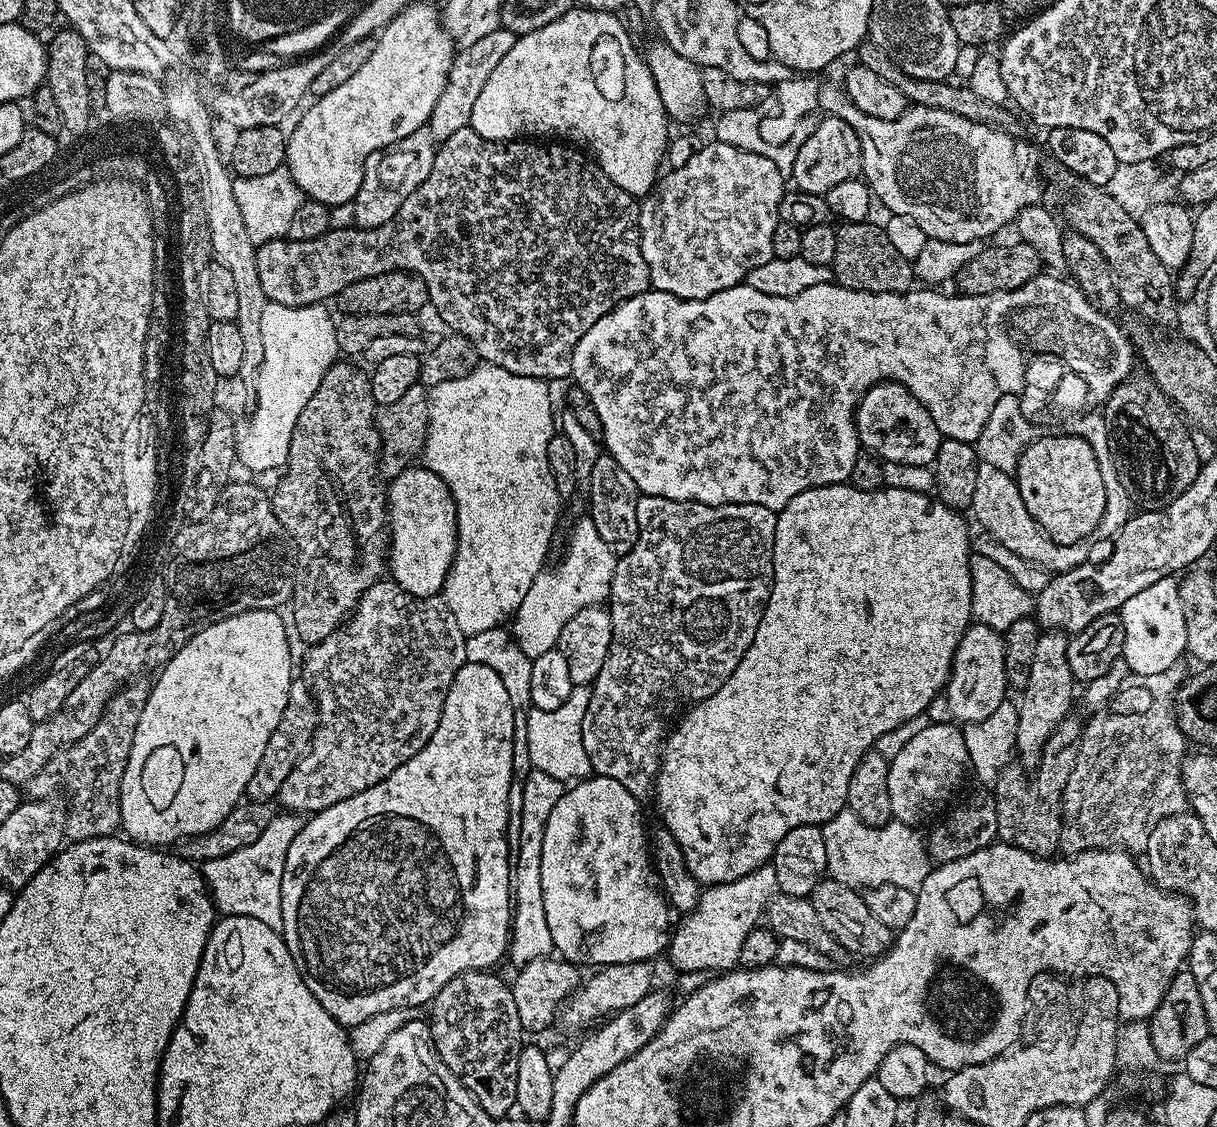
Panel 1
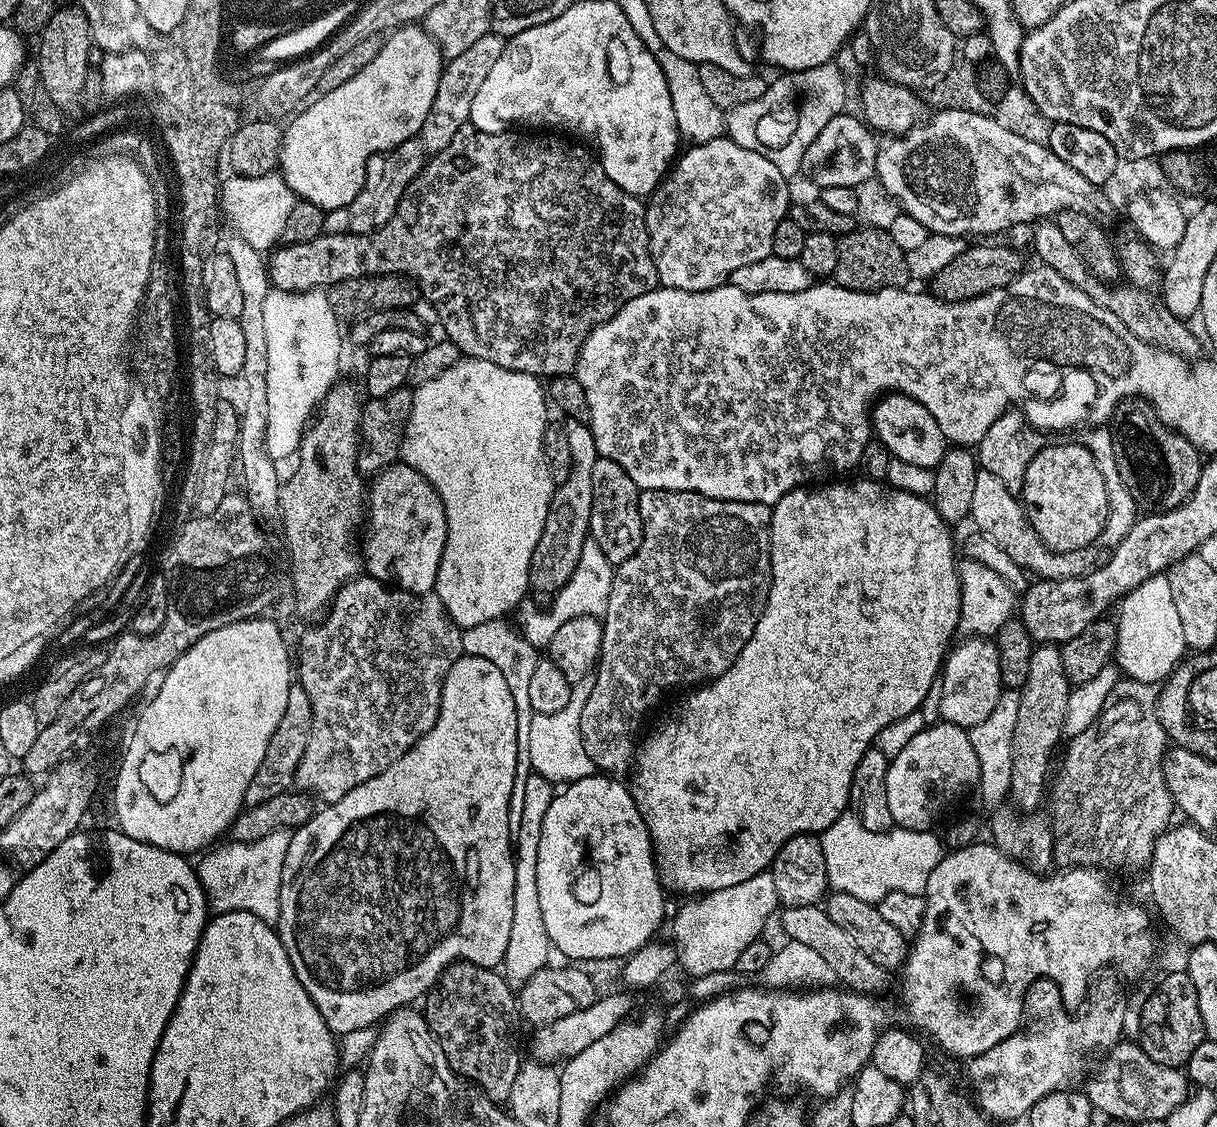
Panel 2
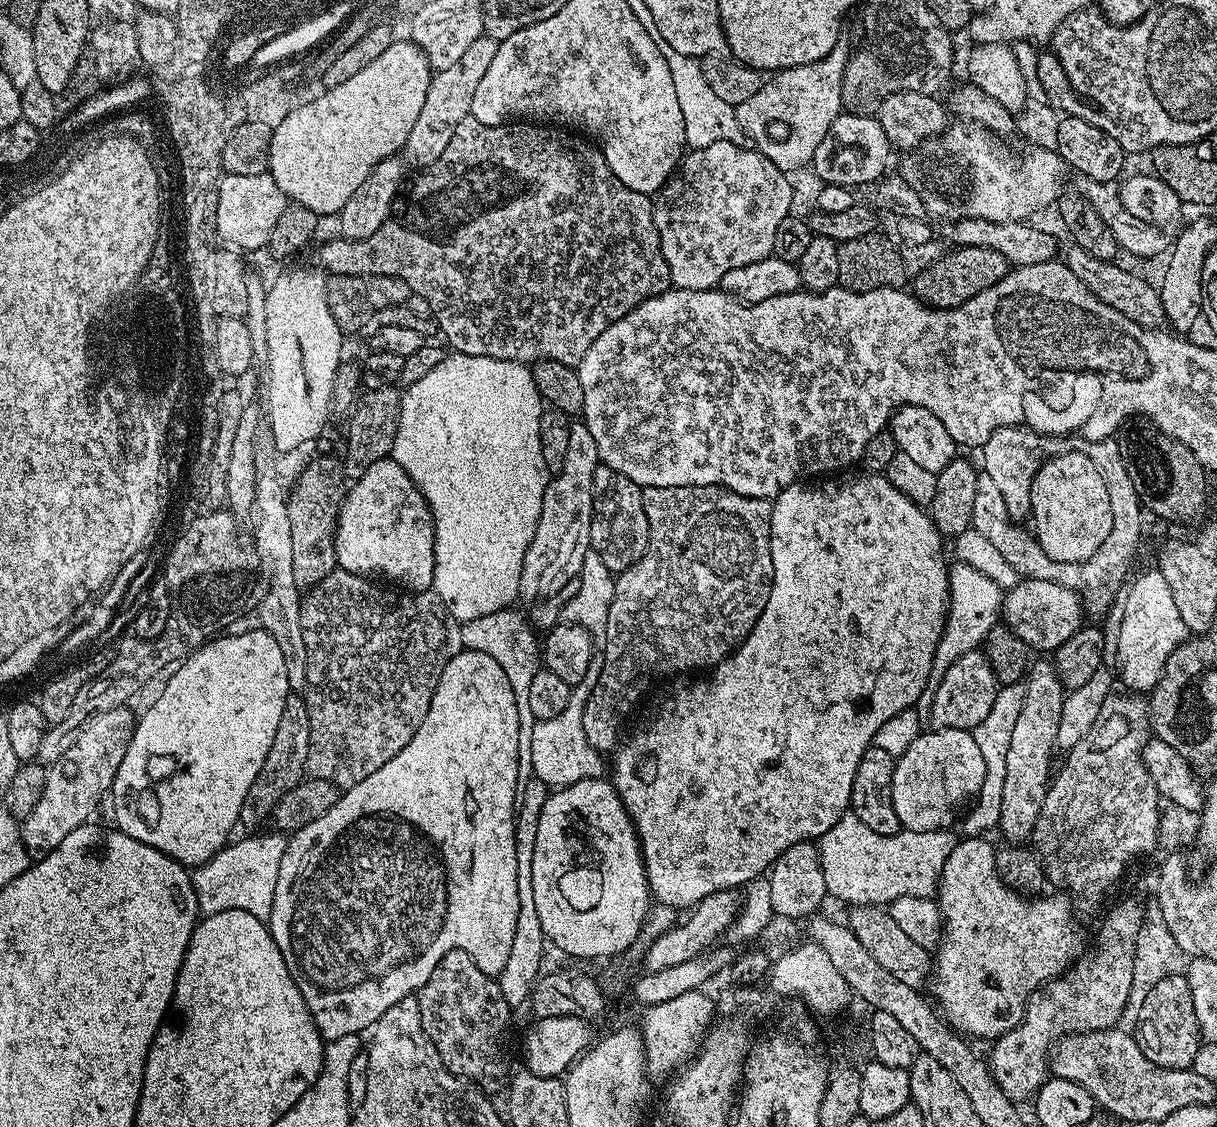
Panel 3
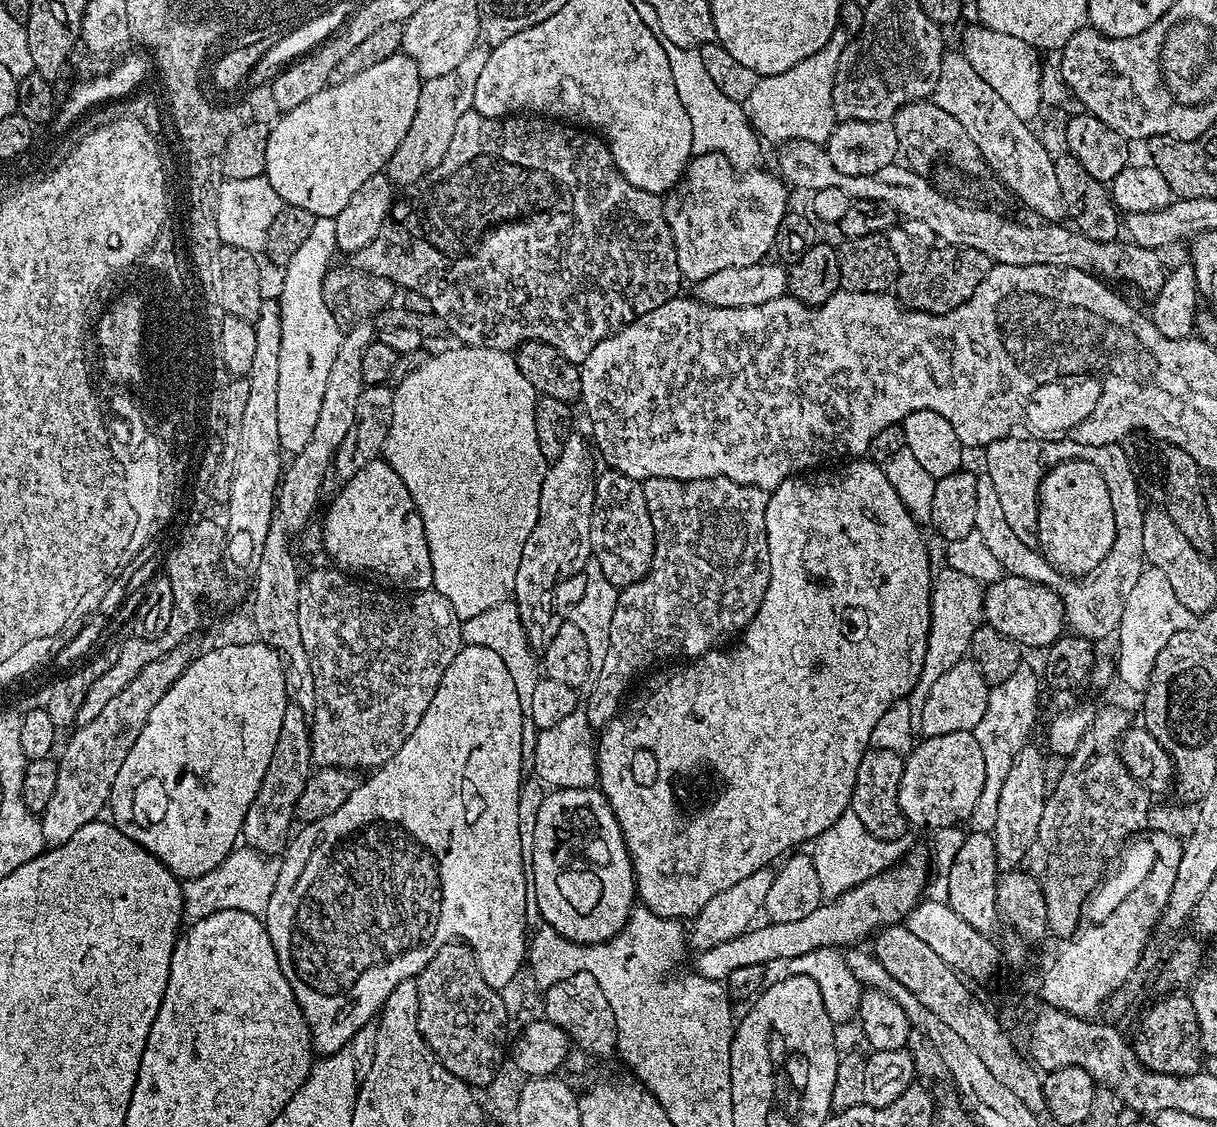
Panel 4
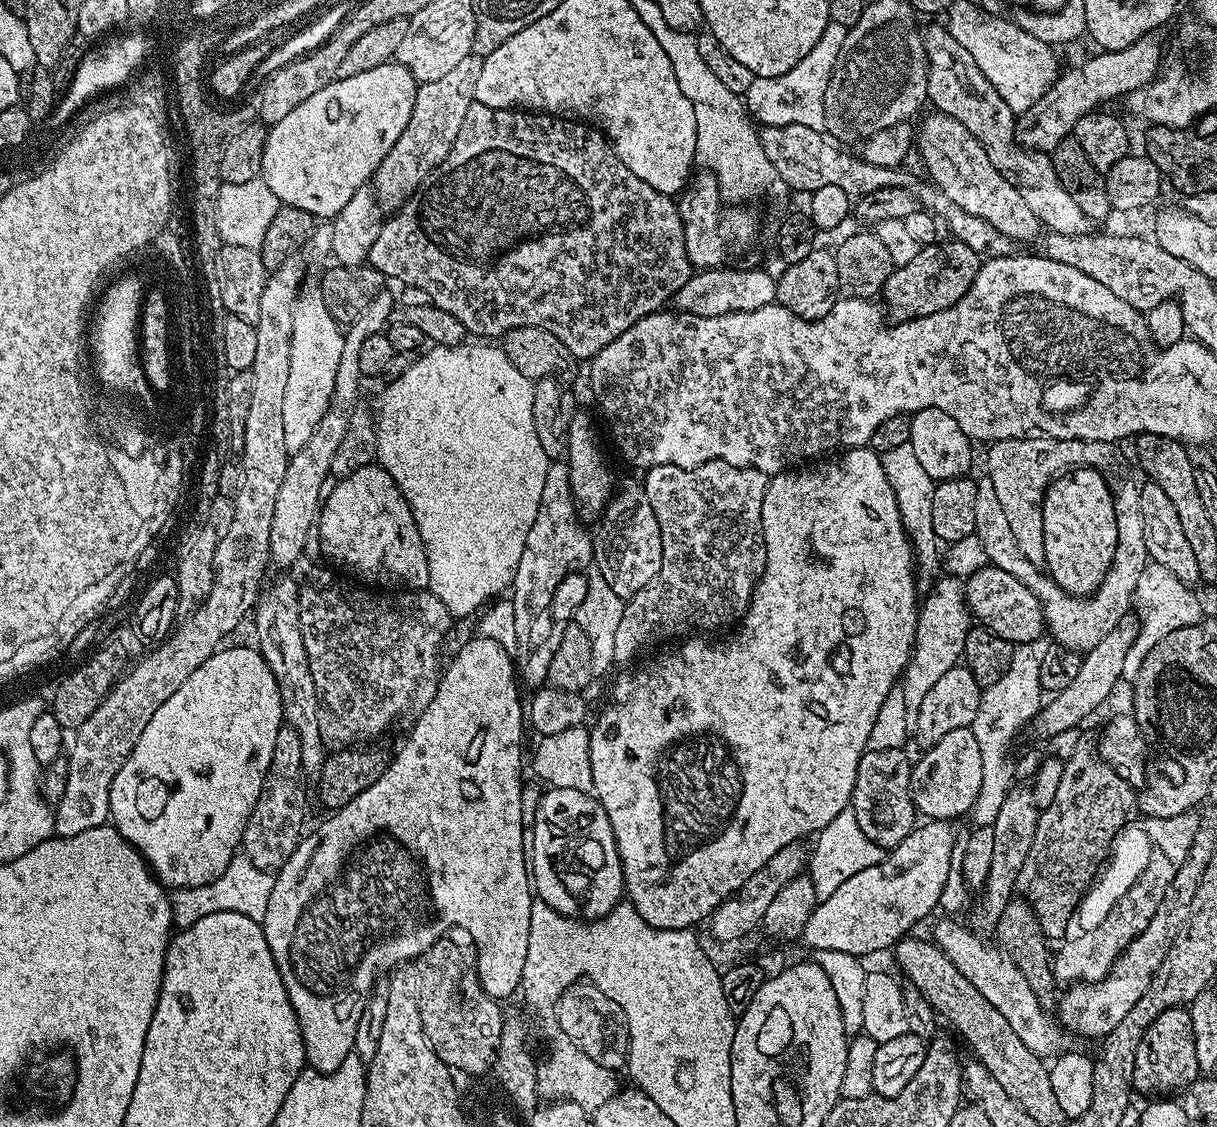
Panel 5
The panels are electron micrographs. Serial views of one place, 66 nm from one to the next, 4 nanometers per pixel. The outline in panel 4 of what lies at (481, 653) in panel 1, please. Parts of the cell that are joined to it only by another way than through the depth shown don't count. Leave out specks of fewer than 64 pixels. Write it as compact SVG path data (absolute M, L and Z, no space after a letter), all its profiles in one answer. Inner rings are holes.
M513 599L503 600L489 610L482 610L481 614L476 614L461 623L460 637L464 644L474 646L485 646L486 649L494 650L502 658L506 665L506 670L510 671L510 678L514 681L514 688L518 691L518 700L522 705L522 712L526 719L523 722L522 730L522 762L520 763L521 777L531 777L536 770L534 766L534 747L537 745L537 731L533 722L527 719L530 714L531 696L537 682L542 678L542 668L531 647L530 638L525 628L522 626L520 607Z

